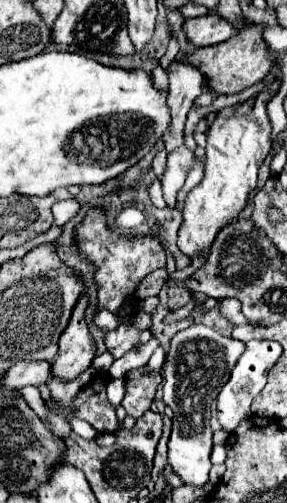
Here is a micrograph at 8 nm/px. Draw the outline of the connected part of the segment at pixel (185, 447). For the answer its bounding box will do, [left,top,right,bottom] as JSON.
[163,324,245,486]

